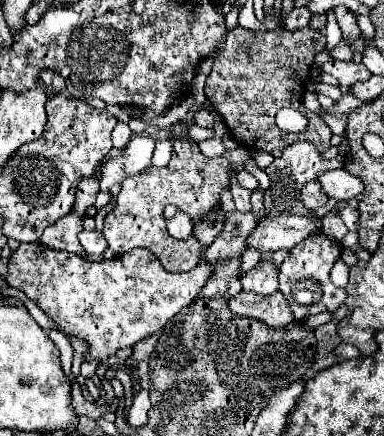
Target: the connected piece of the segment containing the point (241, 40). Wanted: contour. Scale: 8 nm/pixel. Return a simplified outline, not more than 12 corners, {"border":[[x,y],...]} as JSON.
{"border":[[234,27],[206,79],[206,95],[250,151],[314,141],[284,133],[280,107],[306,113],[302,95],[326,45],[316,29]]}

